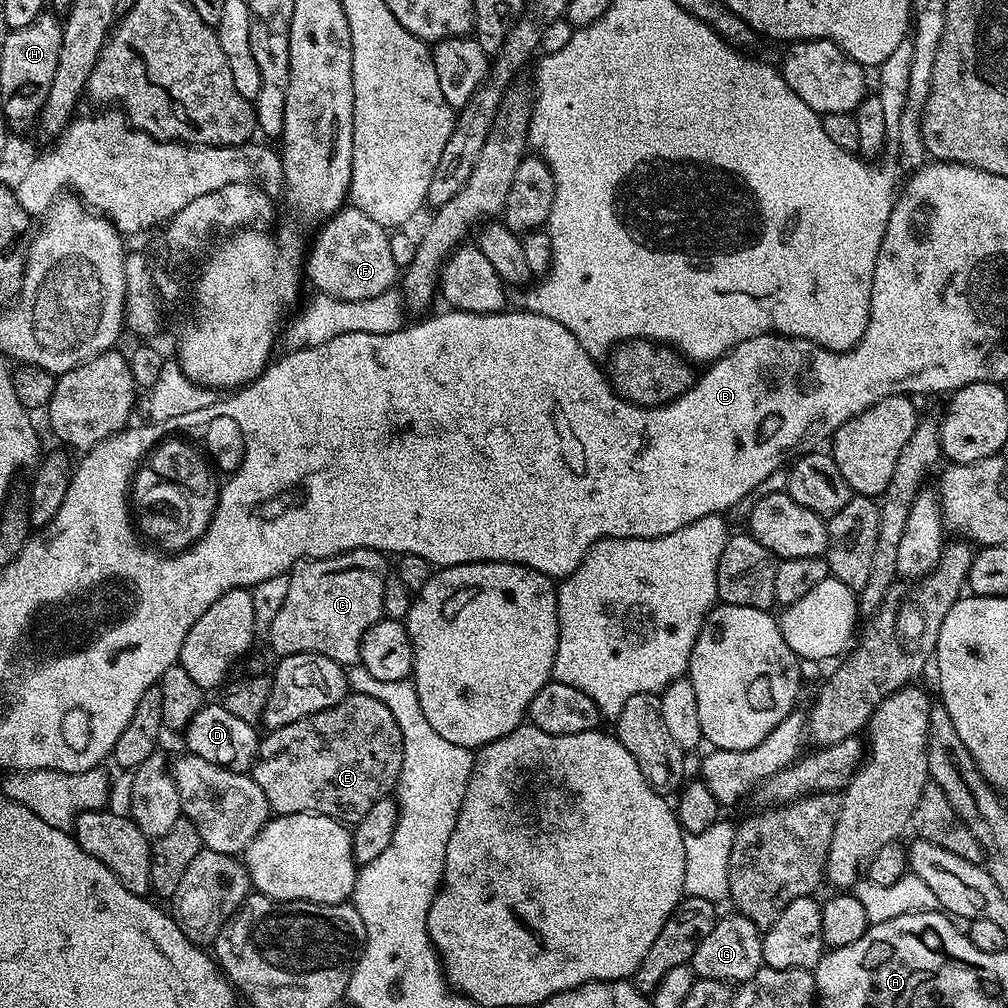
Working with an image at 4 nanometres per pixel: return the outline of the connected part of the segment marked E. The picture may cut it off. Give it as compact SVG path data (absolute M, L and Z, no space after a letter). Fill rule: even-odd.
M352 692L345 696L342 702L330 706L318 714L302 718L298 722L290 722L290 726L273 728L267 735L268 737L265 740L263 737L259 741L256 749L256 762L250 769L250 775L254 782L258 782L258 786L262 786L262 794L266 794L266 802L269 809L276 816L289 816L290 814L309 812L319 816L328 816L332 820L339 820L341 822L355 822L364 817L366 810L370 810L370 806L374 806L374 802L385 799L395 789L396 783L400 780L402 754L404 753L402 730L398 730L398 722L394 718L394 714L390 714L390 706L386 706L386 702L378 702L378 698L370 698L361 692Z

